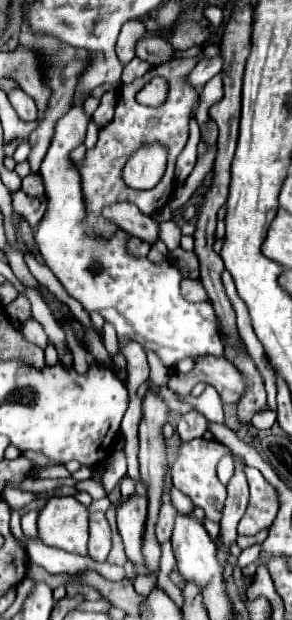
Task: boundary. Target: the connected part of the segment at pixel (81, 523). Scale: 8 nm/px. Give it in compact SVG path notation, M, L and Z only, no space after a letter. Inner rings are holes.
M52 497L38 515L38 535L48 547L88 553L88 511L74 497Z

